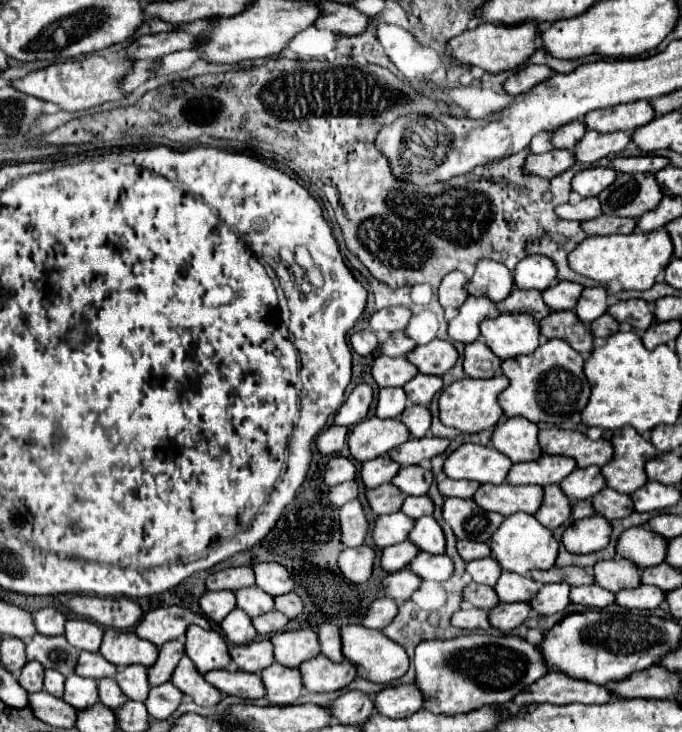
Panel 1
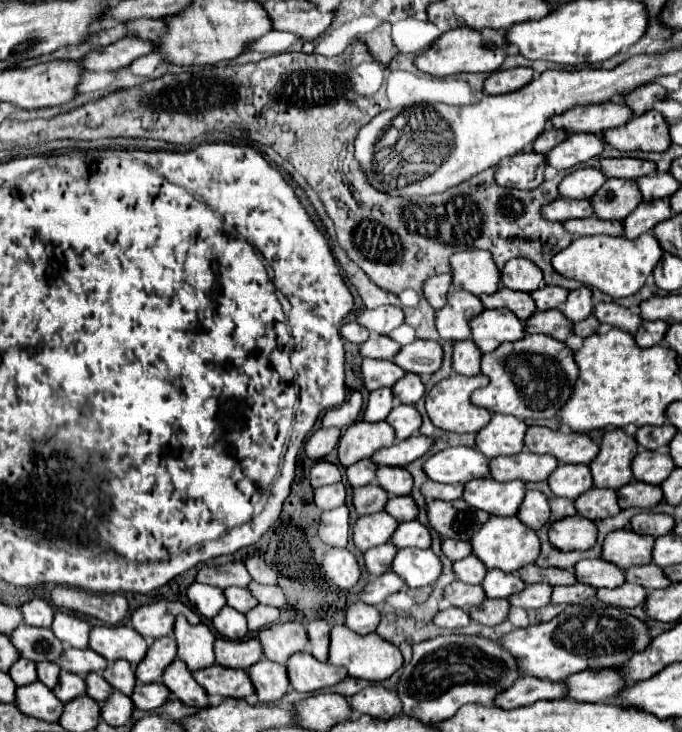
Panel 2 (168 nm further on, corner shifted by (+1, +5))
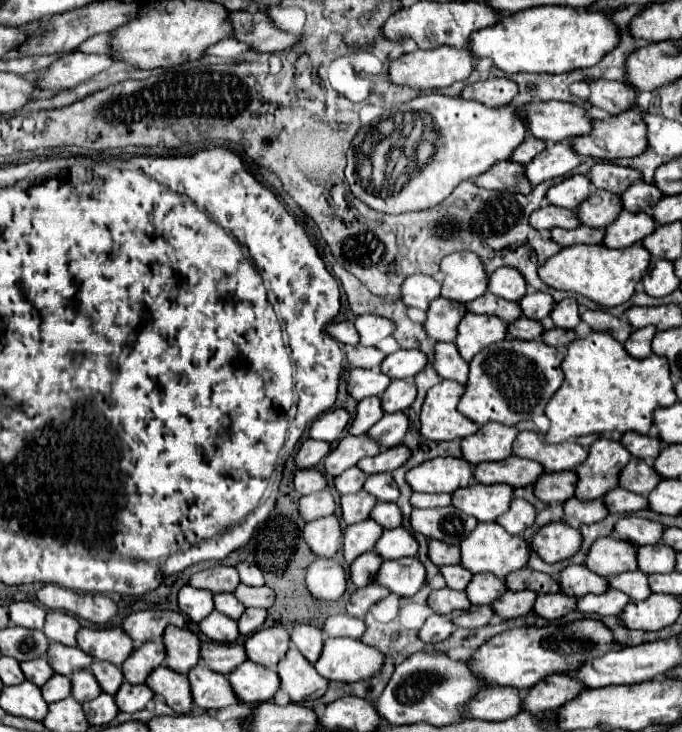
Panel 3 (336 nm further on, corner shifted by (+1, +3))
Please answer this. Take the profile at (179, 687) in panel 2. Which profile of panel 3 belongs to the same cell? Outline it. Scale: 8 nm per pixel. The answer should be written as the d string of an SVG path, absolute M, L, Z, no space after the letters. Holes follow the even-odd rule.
M158 666L146 682L156 694L166 698L166 704L178 714L190 714L194 700L190 692L190 682L184 674L170 670L168 666Z

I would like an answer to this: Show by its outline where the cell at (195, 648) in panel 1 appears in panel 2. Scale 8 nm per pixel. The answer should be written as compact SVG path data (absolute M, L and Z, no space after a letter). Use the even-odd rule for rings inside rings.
M178 616L174 634L178 642L178 658L186 662L192 672L214 664L214 634L206 624L192 626L190 622L186 622L184 616Z

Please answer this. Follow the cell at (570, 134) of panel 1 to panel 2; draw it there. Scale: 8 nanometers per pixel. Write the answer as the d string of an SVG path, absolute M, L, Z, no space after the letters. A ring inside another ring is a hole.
M546 128L536 140L534 140L534 152L538 152L538 154L546 154L546 152L550 152L556 144L560 144L562 140L564 140L564 136L566 136L566 132L564 130L556 130L556 128Z

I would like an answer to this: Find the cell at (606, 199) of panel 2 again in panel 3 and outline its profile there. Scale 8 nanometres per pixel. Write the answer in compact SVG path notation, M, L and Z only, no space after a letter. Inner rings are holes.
M594 188L592 194L580 204L578 218L586 226L606 228L620 216L622 210L624 210L622 194L614 194L608 190Z

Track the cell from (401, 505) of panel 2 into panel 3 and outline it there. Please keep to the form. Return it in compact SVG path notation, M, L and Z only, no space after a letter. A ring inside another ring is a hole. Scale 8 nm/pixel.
M378 502L370 514L378 524L384 528L398 528L402 526L402 510L392 502Z

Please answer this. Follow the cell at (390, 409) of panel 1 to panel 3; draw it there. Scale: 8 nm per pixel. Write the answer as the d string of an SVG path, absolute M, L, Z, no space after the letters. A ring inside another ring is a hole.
M378 396L364 398L358 402L356 416L354 416L354 422L348 432L350 434L366 434L382 416L384 416L384 410L382 410L380 398Z

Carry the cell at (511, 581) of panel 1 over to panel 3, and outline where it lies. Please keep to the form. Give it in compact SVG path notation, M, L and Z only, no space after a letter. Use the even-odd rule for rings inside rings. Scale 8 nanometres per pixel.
M474 574L472 582L466 588L466 594L472 604L492 604L508 590L506 582L494 574Z

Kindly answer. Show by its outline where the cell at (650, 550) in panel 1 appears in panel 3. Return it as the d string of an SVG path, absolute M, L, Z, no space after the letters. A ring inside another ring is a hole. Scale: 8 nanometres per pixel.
M612 536L598 538L588 552L586 566L604 578L626 570L636 570L636 548L626 540L614 540Z

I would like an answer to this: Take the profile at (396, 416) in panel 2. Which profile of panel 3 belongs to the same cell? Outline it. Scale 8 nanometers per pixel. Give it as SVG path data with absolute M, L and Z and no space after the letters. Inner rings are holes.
M394 412L394 414L384 414L370 430L368 434L380 442L382 450L388 450L392 446L398 446L402 438L408 432L408 418L404 412Z

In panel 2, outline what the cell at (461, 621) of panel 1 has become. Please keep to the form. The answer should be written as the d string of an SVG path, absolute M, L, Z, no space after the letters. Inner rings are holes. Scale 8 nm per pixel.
M446 608L446 610L442 610L442 612L438 612L434 618L432 618L432 622L438 626L438 628L464 628L464 626L468 626L470 624L470 618L468 618L468 614L464 612L464 610L460 610L460 608Z

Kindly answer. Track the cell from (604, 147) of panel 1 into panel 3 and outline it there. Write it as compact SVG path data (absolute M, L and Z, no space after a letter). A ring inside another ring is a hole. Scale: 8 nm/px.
M562 140L544 152L540 152L530 164L526 164L526 176L532 186L540 184L542 180L552 180L558 176L566 176L582 162L580 154L572 148L572 142Z

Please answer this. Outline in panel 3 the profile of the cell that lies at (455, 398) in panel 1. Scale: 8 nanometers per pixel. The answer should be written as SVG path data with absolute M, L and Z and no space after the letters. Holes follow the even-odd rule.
M442 380L428 390L420 414L424 438L442 442L466 438L478 430L478 424L460 414L456 408L462 394L464 386L452 380Z

